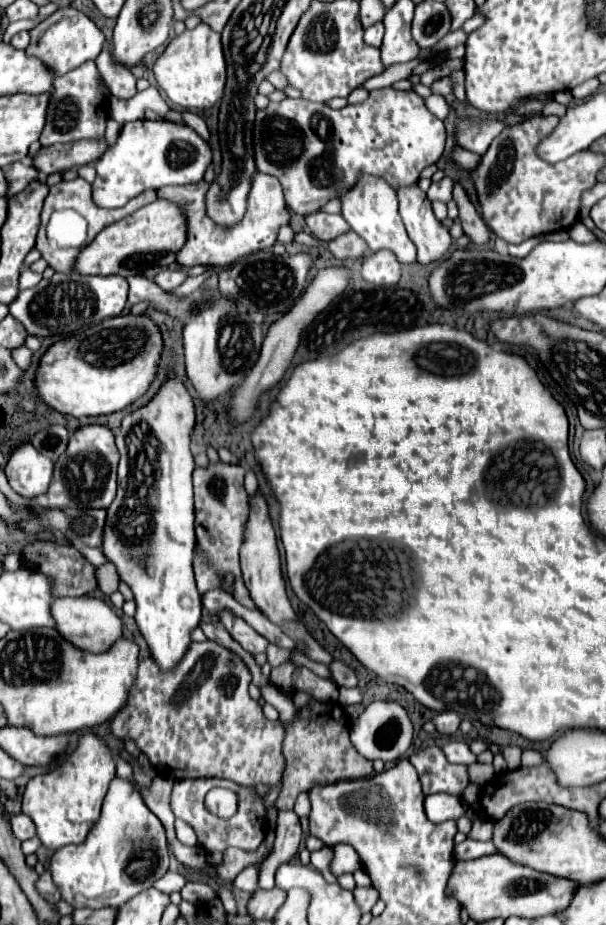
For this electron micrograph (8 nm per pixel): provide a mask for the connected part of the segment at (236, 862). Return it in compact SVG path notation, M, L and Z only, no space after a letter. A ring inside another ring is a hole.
M263 840L263 844L255 850L255 852L243 852L243 850L235 850L235 848L229 848L225 850L225 862L221 866L217 866L217 874L229 882L233 882L233 878L243 870L247 868L249 864L257 864L261 862L269 852L269 844Z

